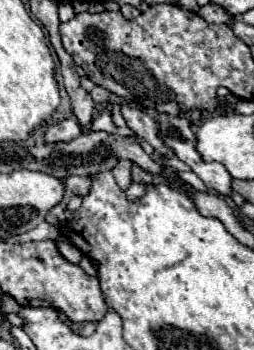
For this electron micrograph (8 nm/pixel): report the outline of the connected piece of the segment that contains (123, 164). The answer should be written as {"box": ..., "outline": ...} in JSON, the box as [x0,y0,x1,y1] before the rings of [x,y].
{"box":[112,159,132,189],"outline":[[[120,159],[116,165],[114,165],[114,169],[112,169],[112,175],[116,177],[116,183],[122,187],[122,189],[128,189],[128,185],[130,185],[130,167],[132,167],[132,163],[128,161],[128,159]]]}

